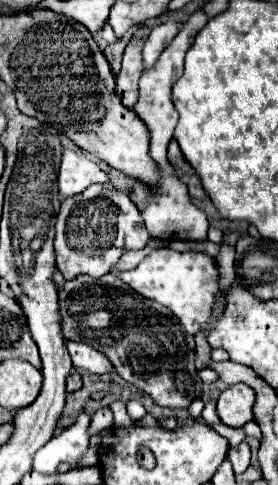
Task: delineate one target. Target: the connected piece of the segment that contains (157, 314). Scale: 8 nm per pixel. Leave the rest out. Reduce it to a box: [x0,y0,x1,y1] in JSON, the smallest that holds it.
[59,274,203,410]

